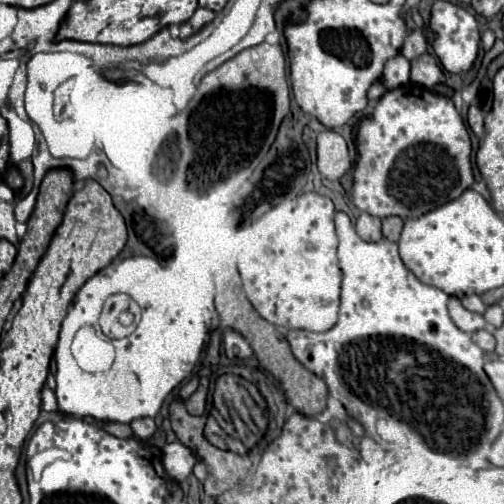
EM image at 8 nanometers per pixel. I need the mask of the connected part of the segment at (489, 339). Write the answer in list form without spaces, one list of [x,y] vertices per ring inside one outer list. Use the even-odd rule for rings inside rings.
[[[485,329],[471,333],[471,339],[473,339],[483,351],[493,351],[493,349],[495,349],[495,339],[493,339],[493,335],[487,333]]]

